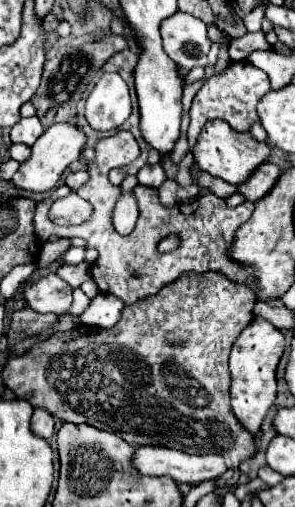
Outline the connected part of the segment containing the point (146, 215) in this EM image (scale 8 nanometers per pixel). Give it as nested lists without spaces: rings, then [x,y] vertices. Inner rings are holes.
[[[111,136],[101,140],[99,146],[95,146],[95,150],[99,150],[99,156],[95,158],[95,162],[87,164],[87,170],[89,170],[91,178],[89,178],[87,184],[83,184],[81,188],[75,190],[81,198],[91,202],[91,206],[93,206],[91,218],[85,220],[79,226],[57,226],[55,222],[49,220],[51,204],[57,198],[67,196],[71,192],[69,186],[61,186],[49,198],[45,198],[45,200],[41,200],[37,204],[35,232],[37,232],[37,238],[41,242],[45,242],[51,234],[65,236],[65,238],[79,236],[79,238],[83,238],[87,242],[89,248],[95,248],[99,252],[99,258],[97,258],[97,262],[91,268],[91,276],[97,282],[101,294],[113,294],[113,296],[121,298],[125,302],[125,306],[131,306],[139,298],[155,294],[161,286],[173,282],[179,274],[183,274],[187,270],[221,272],[231,282],[245,284],[253,292],[259,292],[259,286],[255,284],[255,268],[251,268],[249,264],[239,264],[239,262],[229,258],[229,248],[233,244],[235,232],[252,215],[254,210],[253,203],[245,200],[237,208],[229,208],[223,198],[215,196],[215,194],[207,194],[207,198],[201,196],[201,198],[195,198],[193,202],[187,202],[187,204],[181,204],[181,206],[175,204],[173,208],[167,208],[167,206],[163,206],[159,202],[159,196],[157,196],[155,188],[137,186],[137,188],[133,188],[133,194],[135,194],[137,204],[139,204],[137,226],[135,226],[135,230],[131,234],[121,236],[115,230],[113,218],[111,218],[113,216],[113,210],[111,210],[113,198],[105,198],[103,200],[99,196],[99,182],[109,182],[107,180],[109,176],[103,174],[103,156],[111,154]],[[169,232],[175,232],[175,234],[181,236],[181,248],[177,248],[175,252],[169,252],[169,254],[159,254],[157,252],[157,242],[163,236],[167,236]]]

